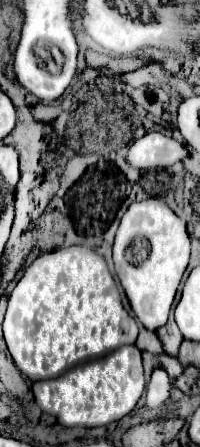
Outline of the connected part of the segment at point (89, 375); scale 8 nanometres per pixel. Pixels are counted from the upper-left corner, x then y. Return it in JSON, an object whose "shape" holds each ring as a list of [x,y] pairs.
{"shape":[[[120,346],[102,358],[78,364],[58,378],[34,382],[32,392],[40,410],[56,416],[62,426],[94,428],[120,420],[132,412],[144,392],[144,384],[140,350],[136,346]]]}

